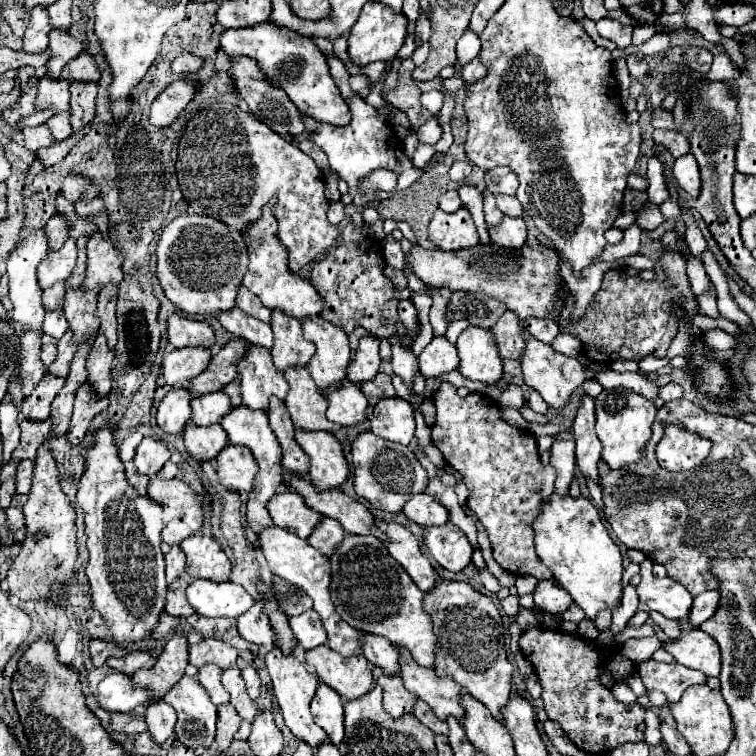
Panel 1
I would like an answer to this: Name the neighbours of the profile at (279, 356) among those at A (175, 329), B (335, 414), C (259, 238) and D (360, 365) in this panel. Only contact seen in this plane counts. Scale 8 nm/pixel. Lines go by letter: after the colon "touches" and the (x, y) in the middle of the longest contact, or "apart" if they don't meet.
A: apart
B: apart
C: touches (287, 314)
D: apart

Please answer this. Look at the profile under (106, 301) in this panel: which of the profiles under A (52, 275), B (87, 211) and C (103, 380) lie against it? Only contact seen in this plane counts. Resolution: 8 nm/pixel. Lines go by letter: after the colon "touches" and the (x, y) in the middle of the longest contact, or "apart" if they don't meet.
A: apart
B: apart
C: touches (106, 340)

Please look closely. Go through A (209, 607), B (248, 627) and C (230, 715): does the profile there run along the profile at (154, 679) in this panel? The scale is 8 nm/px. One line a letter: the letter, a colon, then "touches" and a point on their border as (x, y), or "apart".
A: apart
B: apart
C: apart

